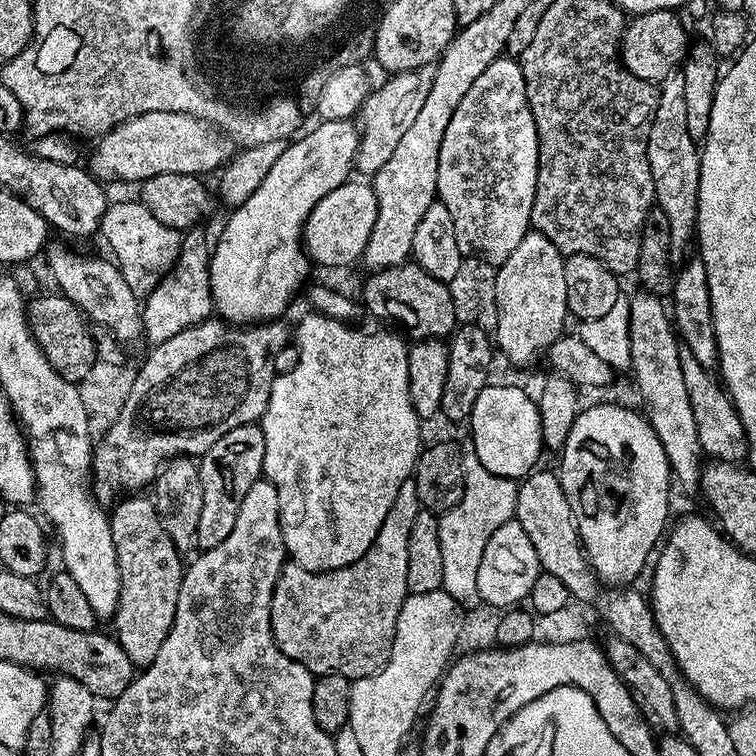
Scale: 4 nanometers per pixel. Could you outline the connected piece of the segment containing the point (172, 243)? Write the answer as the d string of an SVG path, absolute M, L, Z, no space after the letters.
M124 200L121 204L109 203L104 217L100 219L98 232L104 235L109 250L113 252L111 255L122 278L126 278L126 286L130 286L137 298L143 298L152 293L160 277L179 261L182 236L177 229L158 222L158 218L154 218L144 204L132 200Z

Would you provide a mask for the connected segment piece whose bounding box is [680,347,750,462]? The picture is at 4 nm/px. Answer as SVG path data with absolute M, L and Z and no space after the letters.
M681 347L680 361L682 379L686 382L686 394L690 398L690 410L694 410L694 426L698 426L701 449L713 460L743 461L743 456L750 451L750 445L748 437L744 434L744 423L732 404L732 397L721 386L717 377L704 368L702 362L694 358L694 354L690 354L688 348Z

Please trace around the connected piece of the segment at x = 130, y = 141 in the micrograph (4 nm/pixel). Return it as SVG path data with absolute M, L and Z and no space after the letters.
M151 112L130 118L118 126L114 126L110 131L95 141L96 149L92 152L92 157L86 161L86 167L97 180L109 182L117 176L120 180L136 180L143 182L154 178L154 174L190 174L200 176L204 172L212 172L221 166L228 164L230 151L228 144L230 140L225 133L217 130L206 120L200 120L197 116L182 114L181 112Z

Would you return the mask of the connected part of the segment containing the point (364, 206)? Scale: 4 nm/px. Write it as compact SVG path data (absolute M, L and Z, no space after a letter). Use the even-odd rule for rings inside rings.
M345 182L330 190L330 194L326 194L326 198L322 198L322 202L318 202L318 206L314 206L306 218L303 250L313 265L344 268L355 260L357 263L364 255L366 242L370 242L370 230L374 230L374 218L378 218L378 202L371 183L352 183Z

